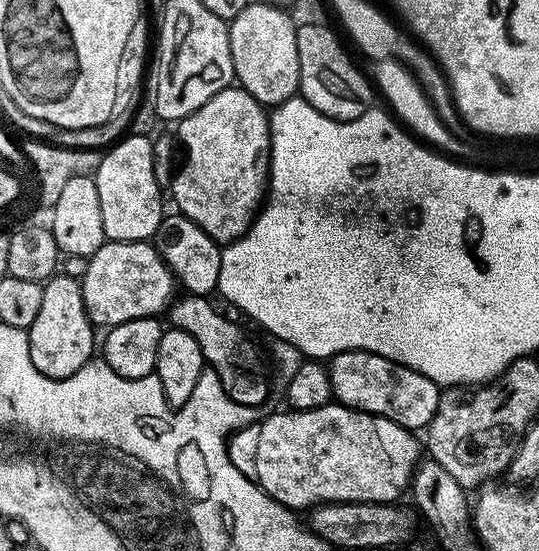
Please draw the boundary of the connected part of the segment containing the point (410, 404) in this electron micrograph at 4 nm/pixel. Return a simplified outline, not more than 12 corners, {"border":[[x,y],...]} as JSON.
{"border":[[366,350],[331,359],[339,405],[413,432],[442,393],[426,375]]}

